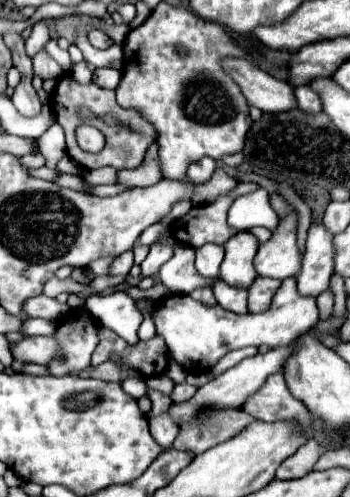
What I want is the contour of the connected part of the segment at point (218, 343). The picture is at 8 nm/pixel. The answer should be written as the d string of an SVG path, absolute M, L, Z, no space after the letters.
M286 278L282 286L276 292L276 302L272 302L270 310L262 314L246 314L238 316L234 312L222 310L220 306L204 306L202 302L192 300L186 294L174 294L166 302L162 302L154 312L154 326L156 334L160 334L168 348L172 358L186 368L186 372L206 372L212 368L226 352L244 348L244 346L282 346L286 342L292 342L302 334L302 330L308 330L314 322L318 322L318 306L316 298L302 296L296 290L296 278Z

